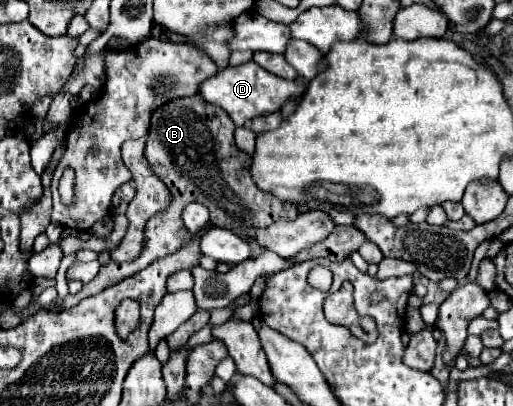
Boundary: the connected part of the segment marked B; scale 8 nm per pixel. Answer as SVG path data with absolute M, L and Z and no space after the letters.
M199 93L197 97L193 95L185 99L173 99L153 111L149 141L145 145L145 159L149 161L151 171L169 187L171 203L169 207L165 207L165 211L159 211L145 225L143 249L137 259L119 265L103 265L99 273L81 289L79 295L67 295L67 299L63 301L63 309L77 305L81 299L95 295L109 285L117 285L129 275L145 269L155 259L163 259L185 247L185 243L189 243L189 231L181 221L181 211L187 203L203 203L211 213L211 225L225 227L235 235L241 235L241 239L245 239L251 247L251 259L259 257L265 247L261 247L257 239L249 235L249 229L265 229L277 219L293 219L293 215L299 215L299 209L295 205L281 203L277 197L259 191L253 185L251 175L245 169L249 157L247 153L237 149L233 129L235 123L229 119L229 115L221 107L207 105Z

